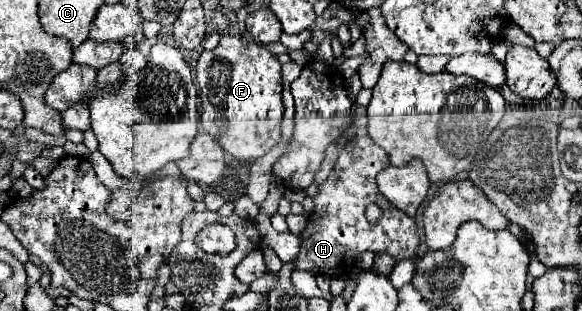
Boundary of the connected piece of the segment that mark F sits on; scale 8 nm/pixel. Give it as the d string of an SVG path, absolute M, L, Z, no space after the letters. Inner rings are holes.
M224 34L212 52L202 52L196 62L202 98L202 128L218 138L222 150L240 162L254 162L280 142L282 74L276 56L256 42Z

